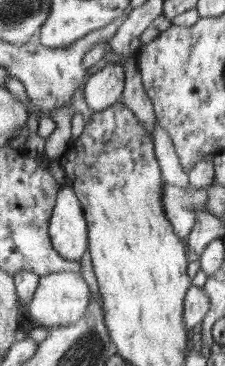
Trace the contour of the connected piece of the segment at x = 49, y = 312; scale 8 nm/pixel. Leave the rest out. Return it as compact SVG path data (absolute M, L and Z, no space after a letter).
M56 272L40 276L33 299L27 305L28 316L47 328L78 322L88 308L91 291L80 272Z

